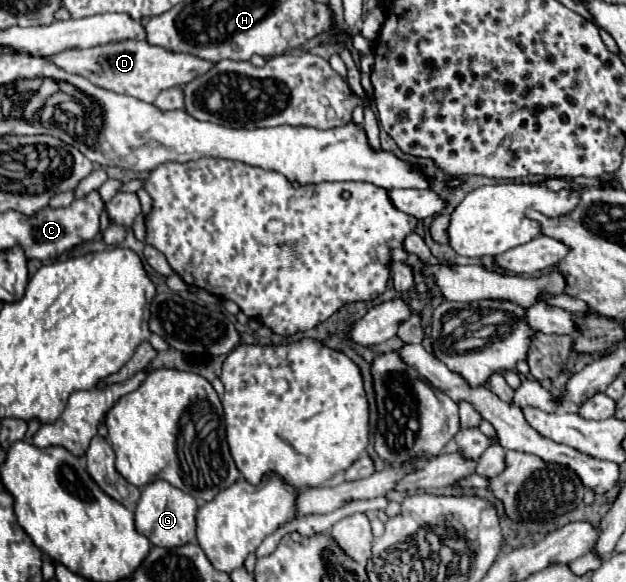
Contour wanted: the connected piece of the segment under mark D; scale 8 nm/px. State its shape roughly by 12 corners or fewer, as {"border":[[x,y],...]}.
{"border":[[148,42],[48,60],[100,88],[154,102],[212,66]]}

